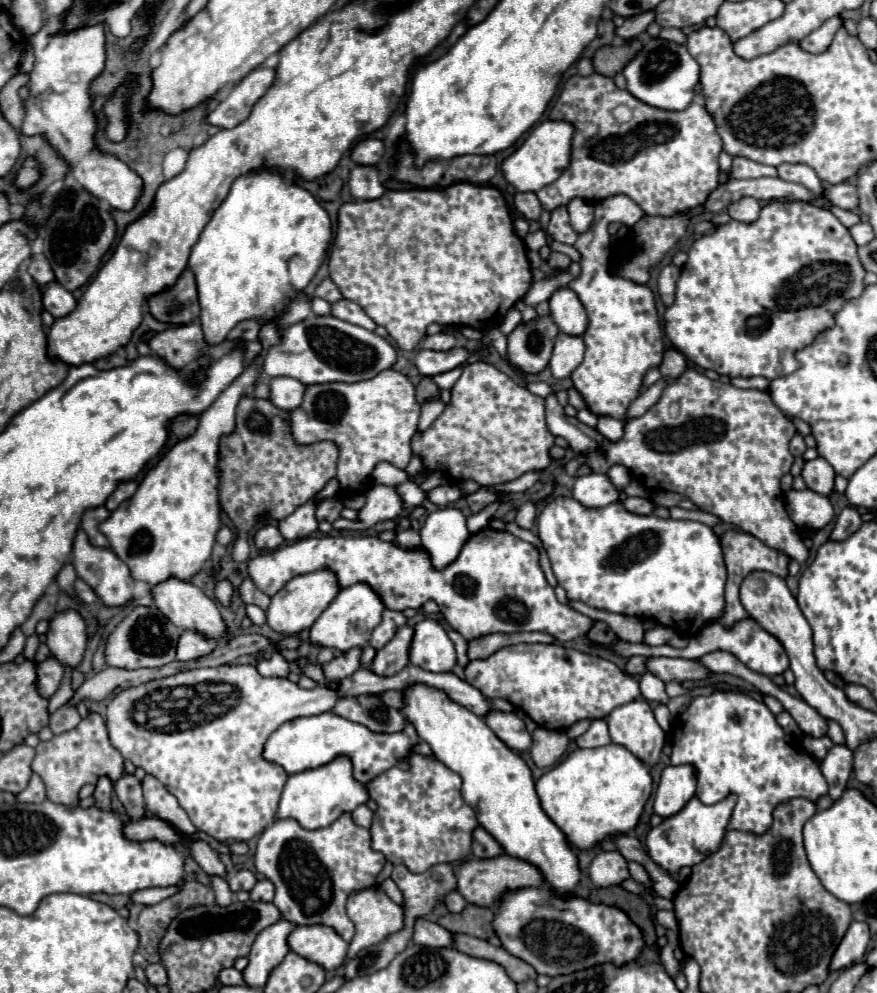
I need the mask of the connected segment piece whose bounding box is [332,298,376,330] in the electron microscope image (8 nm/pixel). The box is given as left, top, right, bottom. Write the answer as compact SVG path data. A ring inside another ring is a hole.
M340 300L336 304L332 304L332 316L344 320L344 322L350 322L350 324L356 324L356 326L362 326L366 330L374 330L376 324L366 316L366 312L352 300Z

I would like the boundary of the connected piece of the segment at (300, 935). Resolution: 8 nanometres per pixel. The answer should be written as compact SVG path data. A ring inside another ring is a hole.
M296 926L288 946L298 956L320 964L324 970L336 970L346 960L348 942L328 926Z

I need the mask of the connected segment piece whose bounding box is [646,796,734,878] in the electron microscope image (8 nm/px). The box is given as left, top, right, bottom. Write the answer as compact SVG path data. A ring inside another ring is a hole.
M728 796L712 806L706 806L698 798L692 798L678 814L662 820L656 828L648 832L646 836L648 856L652 858L652 862L656 862L660 868L664 868L670 876L676 878L684 866L694 866L702 860L702 854L712 854L720 848L732 808L734 796Z

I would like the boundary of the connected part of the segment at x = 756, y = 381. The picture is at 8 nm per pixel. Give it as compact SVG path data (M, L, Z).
M750 378L750 380L732 380L732 384L736 388L756 388L756 390L766 390L768 388L768 380L766 378Z

